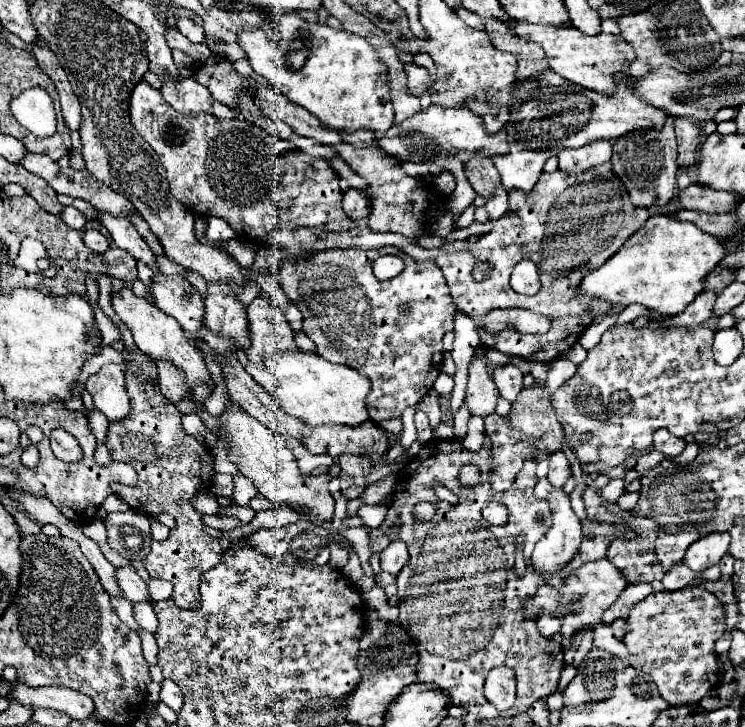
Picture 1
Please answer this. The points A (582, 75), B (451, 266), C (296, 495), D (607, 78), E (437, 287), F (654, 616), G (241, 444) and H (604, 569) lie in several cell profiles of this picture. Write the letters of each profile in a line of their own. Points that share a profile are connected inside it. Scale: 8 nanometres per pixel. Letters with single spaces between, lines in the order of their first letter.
A D
B
C G
E
F
H

